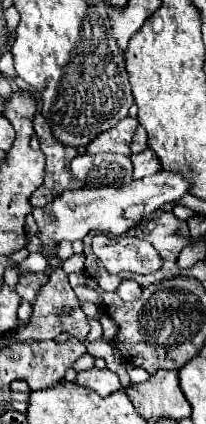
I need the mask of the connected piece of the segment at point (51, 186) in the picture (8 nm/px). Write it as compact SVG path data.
M36 114L34 118L34 130L40 140L40 150L46 156L46 174L44 174L44 184L32 194L32 206L46 206L54 196L60 196L66 190L74 188L84 188L78 178L70 172L70 160L78 156L76 148L70 148L68 144L62 144L60 140L54 140L54 134L50 132L50 126L46 120Z

